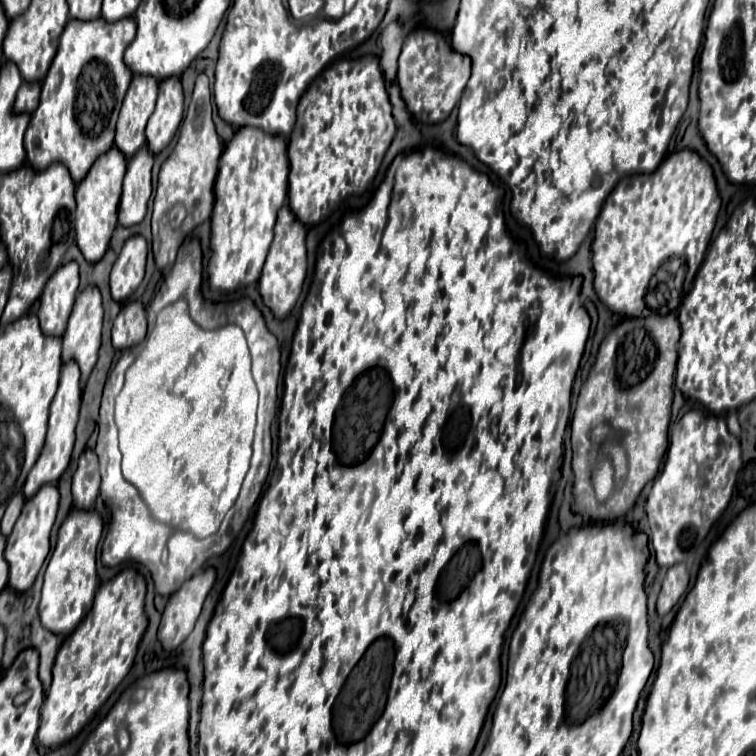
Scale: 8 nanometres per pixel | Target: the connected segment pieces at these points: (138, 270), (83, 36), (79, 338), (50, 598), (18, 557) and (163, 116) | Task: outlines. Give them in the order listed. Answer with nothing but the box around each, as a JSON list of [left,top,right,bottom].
[[110,236,148,302],[24,18,136,182],[62,286,104,386],[38,510,104,636],[6,484,58,592],[146,80,184,154]]

